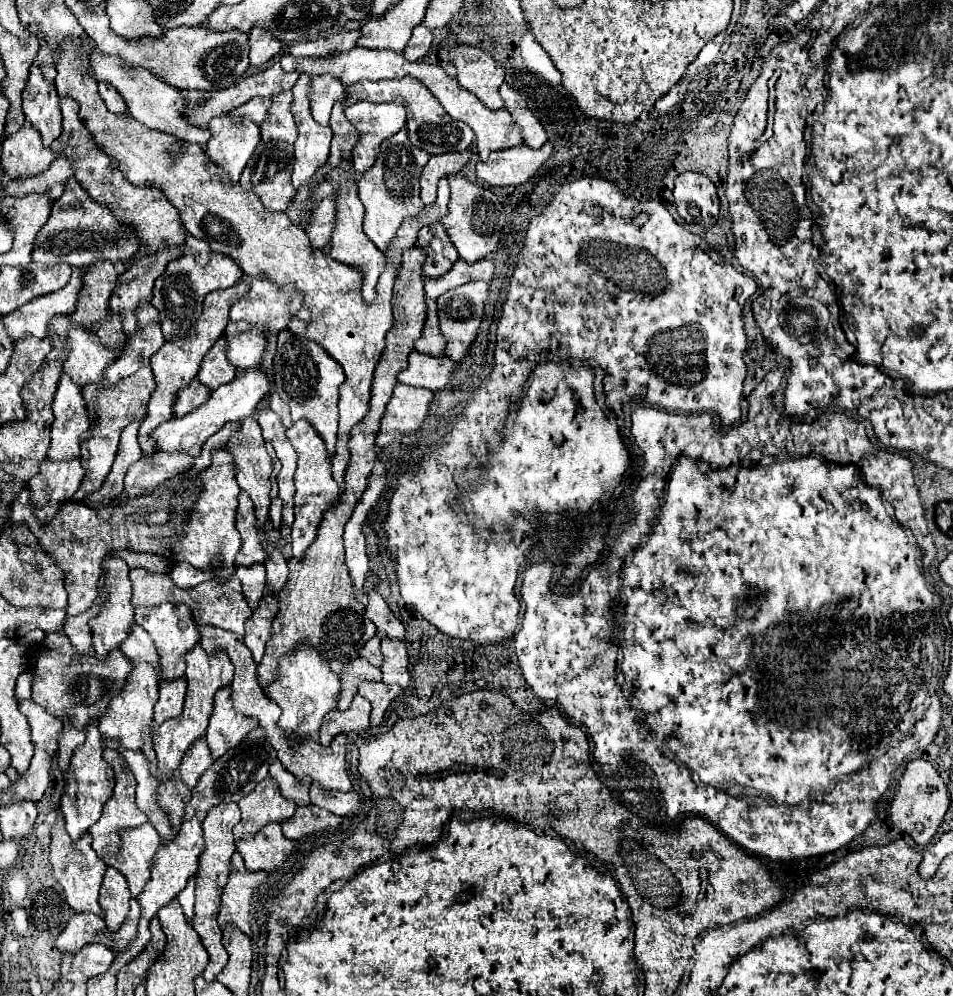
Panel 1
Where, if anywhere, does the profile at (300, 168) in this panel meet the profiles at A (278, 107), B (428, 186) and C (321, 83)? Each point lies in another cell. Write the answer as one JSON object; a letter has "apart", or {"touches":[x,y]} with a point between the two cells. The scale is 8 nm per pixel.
{"A":{"touches":[293,116]},"B":"apart","C":{"touches":[310,108]}}

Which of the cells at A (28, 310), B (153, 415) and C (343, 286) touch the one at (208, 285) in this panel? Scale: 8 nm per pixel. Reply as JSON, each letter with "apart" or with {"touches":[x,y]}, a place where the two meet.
{"A":"apart","B":{"touches":[202,309]},"C":{"touches":[216,252]}}

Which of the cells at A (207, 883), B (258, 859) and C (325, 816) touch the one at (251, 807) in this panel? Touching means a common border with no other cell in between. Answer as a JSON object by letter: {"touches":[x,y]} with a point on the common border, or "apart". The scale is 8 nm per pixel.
{"A":{"touches":[238,822]},"B":{"touches":[259,831]},"C":{"touches":[291,817]}}

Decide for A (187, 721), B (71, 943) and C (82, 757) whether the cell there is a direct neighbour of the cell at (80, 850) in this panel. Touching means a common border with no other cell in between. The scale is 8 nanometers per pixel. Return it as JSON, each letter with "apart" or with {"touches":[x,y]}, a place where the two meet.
{"A":"apart","B":{"touches":[90,914]},"C":{"touches":[67,831]}}

